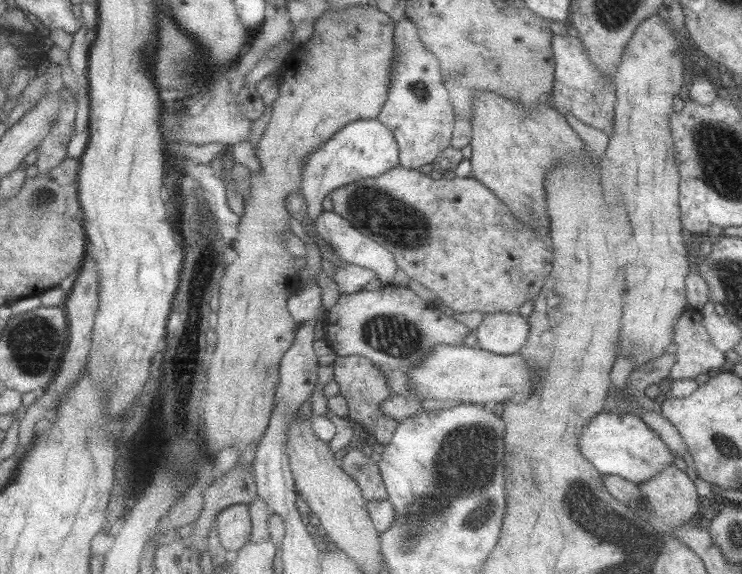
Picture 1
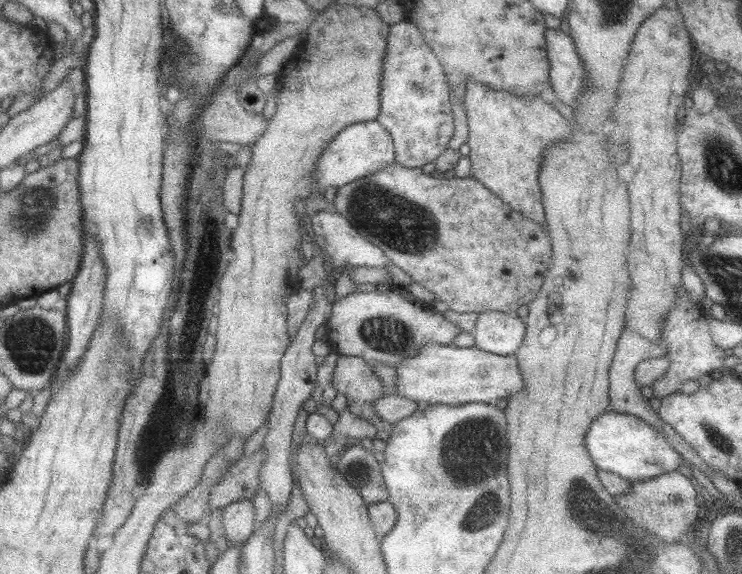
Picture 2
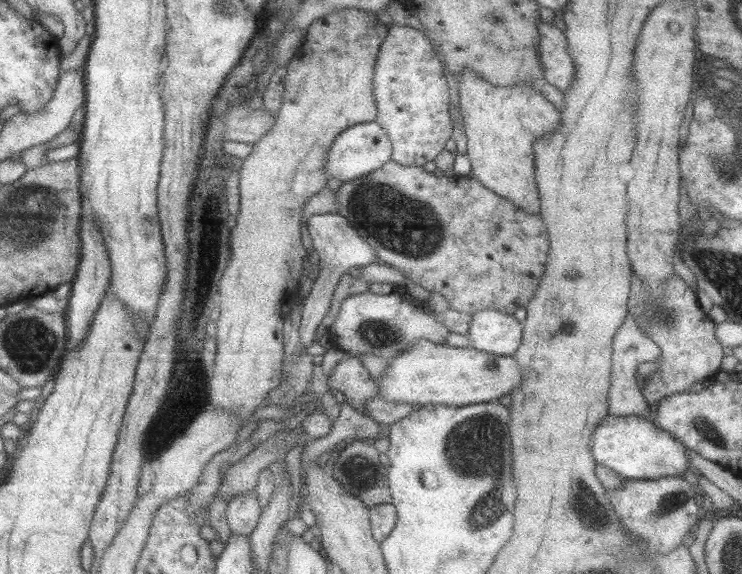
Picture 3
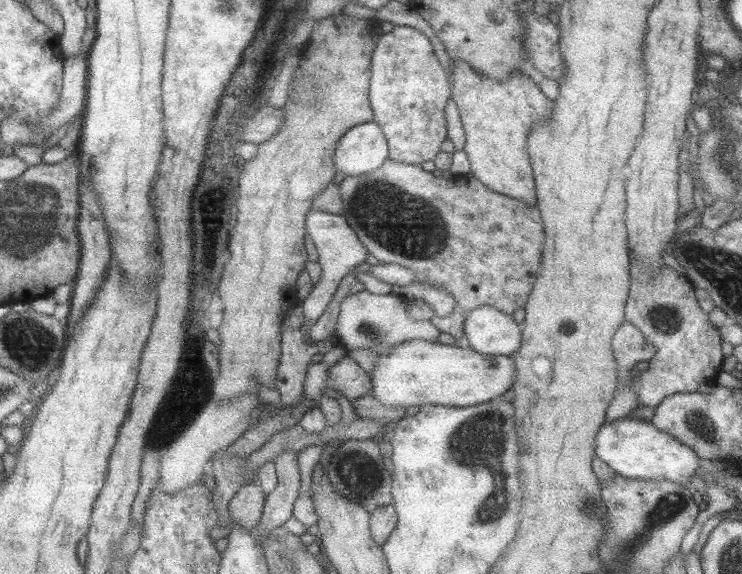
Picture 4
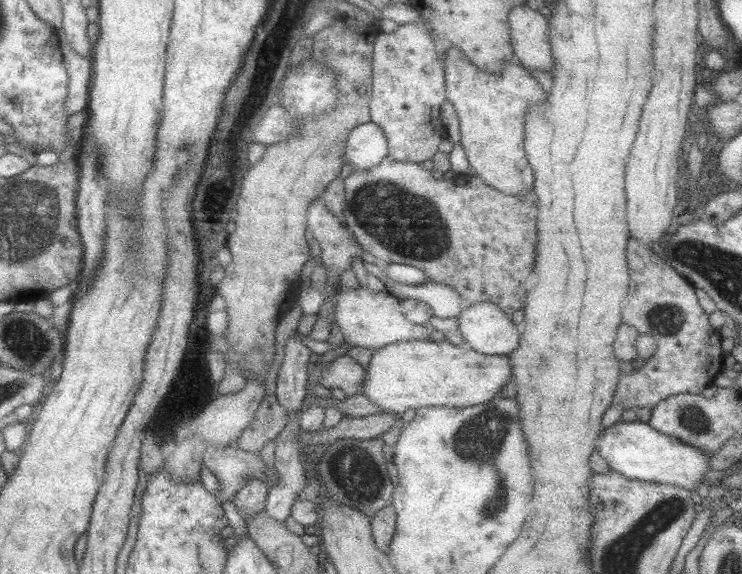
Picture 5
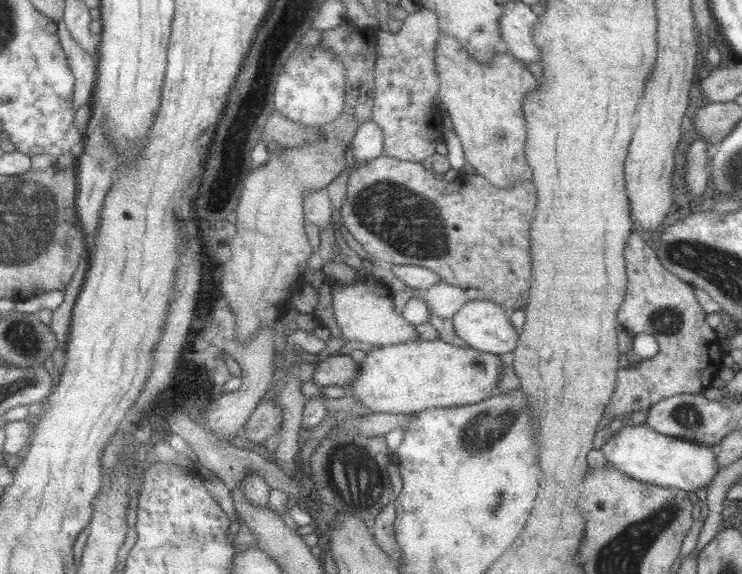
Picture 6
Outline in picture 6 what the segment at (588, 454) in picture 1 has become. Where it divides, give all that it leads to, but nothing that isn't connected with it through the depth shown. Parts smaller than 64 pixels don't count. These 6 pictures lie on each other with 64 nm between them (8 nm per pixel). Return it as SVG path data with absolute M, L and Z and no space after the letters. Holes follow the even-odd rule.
M641 420L623 426L602 446L607 463L616 466L630 478L694 495L698 489L708 488L719 472L716 463L717 447L708 447L677 437L666 437L646 426Z

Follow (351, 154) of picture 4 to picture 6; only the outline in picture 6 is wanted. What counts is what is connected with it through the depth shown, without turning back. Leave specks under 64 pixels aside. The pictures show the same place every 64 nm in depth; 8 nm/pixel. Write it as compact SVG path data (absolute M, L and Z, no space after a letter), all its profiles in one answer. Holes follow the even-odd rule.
M374 120L365 122L354 135L352 142L355 160L364 162L364 165L385 152L385 132Z

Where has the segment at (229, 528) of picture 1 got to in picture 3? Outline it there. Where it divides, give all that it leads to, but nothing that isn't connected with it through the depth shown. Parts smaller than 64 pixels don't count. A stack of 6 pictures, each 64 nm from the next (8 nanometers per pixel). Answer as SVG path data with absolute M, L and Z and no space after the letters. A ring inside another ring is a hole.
M256 491L232 499L228 516L234 534L251 537L263 518L264 509Z

